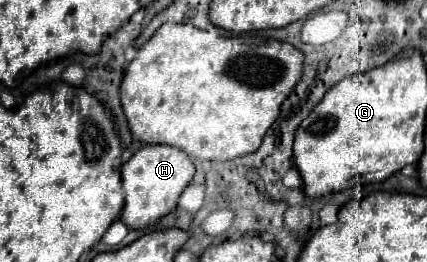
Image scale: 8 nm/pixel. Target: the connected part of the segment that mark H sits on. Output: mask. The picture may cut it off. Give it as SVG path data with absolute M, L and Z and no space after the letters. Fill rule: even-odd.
M161 144L141 146L123 164L123 170L121 170L121 180L123 180L123 188L125 188L125 208L119 216L121 222L133 230L153 226L159 218L163 218L175 210L177 200L179 200L183 188L193 180L193 174L195 174L193 160L179 148L161 146Z

